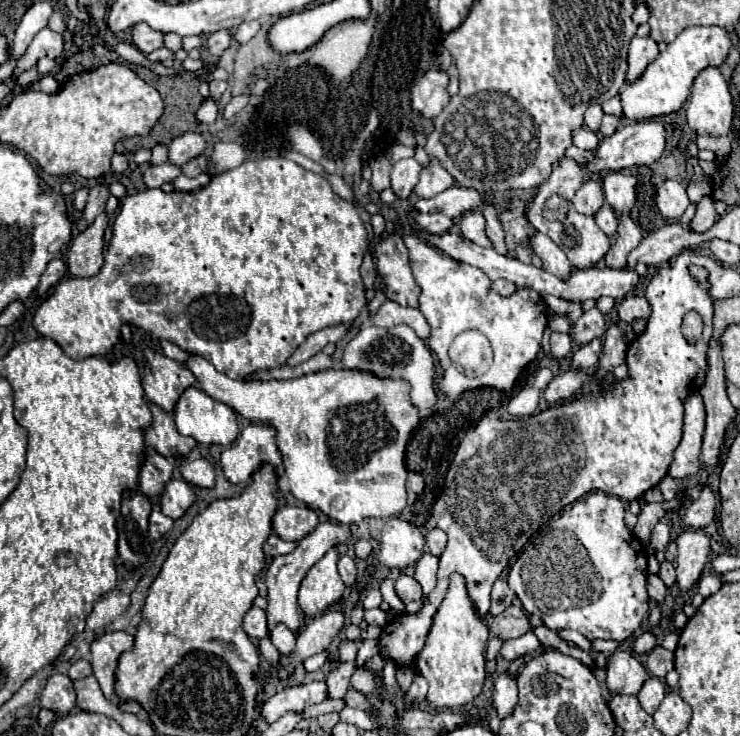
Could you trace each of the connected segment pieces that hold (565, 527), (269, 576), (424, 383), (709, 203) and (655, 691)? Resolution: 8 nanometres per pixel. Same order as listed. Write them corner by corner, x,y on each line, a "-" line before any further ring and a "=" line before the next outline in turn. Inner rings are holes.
604,491
588,493
574,505
562,509
564,513
544,525
524,547
516,563
510,567
508,585
522,601
530,615
538,615
552,631
574,629
592,639
628,639
648,615
646,593
646,549
624,525
624,503
=
324,521
324,523
318,523
318,527
312,533
308,533
302,541
298,541
298,545
292,553
276,557
272,561
272,565
266,571
266,579
264,579
266,587
268,587
268,609
266,609
266,613
268,613
270,627
274,627
274,623
286,623
292,631
296,631
300,627
300,613
298,613
296,597
298,597
298,589
300,589
302,579
306,577
306,573
310,571
310,567
318,559
322,559
332,547
348,543
350,537
352,537
352,533
346,525
340,525
334,521
=
366,325
358,331
358,335
346,345
344,367
350,369
362,369
362,371
374,371
376,375
386,375
392,379
406,379
412,385
410,399
412,403
422,411
428,413
438,401
438,393
434,389
434,377
436,377
436,361
424,339
420,339
412,327
408,325
396,325
392,329
=
706,195
700,203
698,203
698,209
696,209
696,215
690,223
690,227
698,233
702,231
708,231
716,221
716,209
714,209
714,199
710,195
=
650,677
650,679
644,683
644,687
640,689
638,701
640,701
640,705
646,709
646,713
654,715
654,711
656,711
658,705
662,703
664,695
666,695
666,685
664,685
658,677

